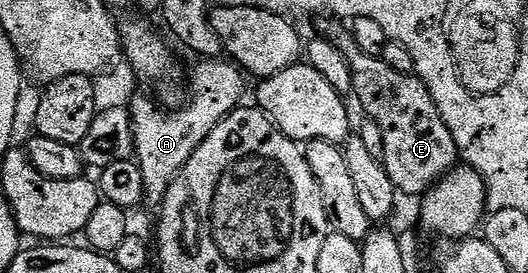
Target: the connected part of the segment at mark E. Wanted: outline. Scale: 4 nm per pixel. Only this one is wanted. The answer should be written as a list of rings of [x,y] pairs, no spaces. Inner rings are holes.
[[[330,22],[324,32],[325,39],[337,46],[340,54],[348,58],[348,66],[354,75],[353,95],[358,96],[365,115],[380,126],[384,134],[384,154],[381,161],[392,178],[392,186],[403,197],[421,198],[459,163],[460,153],[452,130],[444,122],[442,111],[432,98],[426,81],[416,74],[403,74],[392,70],[381,56],[364,54],[356,46],[354,35],[342,22]]]

